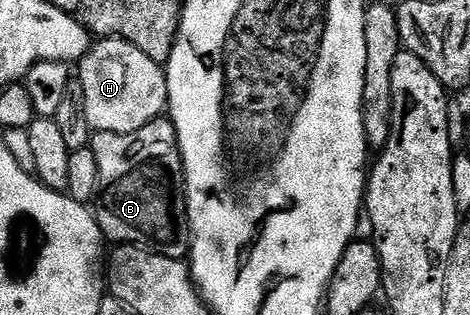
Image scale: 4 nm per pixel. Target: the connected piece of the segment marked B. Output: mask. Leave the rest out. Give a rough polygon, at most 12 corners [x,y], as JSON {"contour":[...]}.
{"contour":[[172,120],[94,132],[106,242],[184,258]]}

